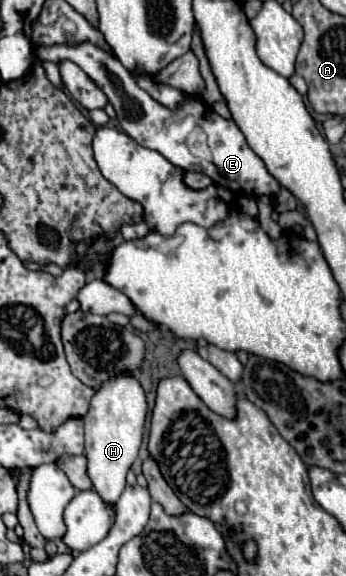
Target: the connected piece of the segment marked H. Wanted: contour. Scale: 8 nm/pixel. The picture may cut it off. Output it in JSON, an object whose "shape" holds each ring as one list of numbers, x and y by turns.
{"shape":[[119,374,119,378,111,378,111,382,103,382,97,388,95,396,89,402,89,414,83,418,85,422,85,456,89,460,87,472,93,480,93,488,99,496,111,504,117,502,125,488,125,476,131,464,137,458,143,426,147,416,147,400,143,386,133,374]]}

